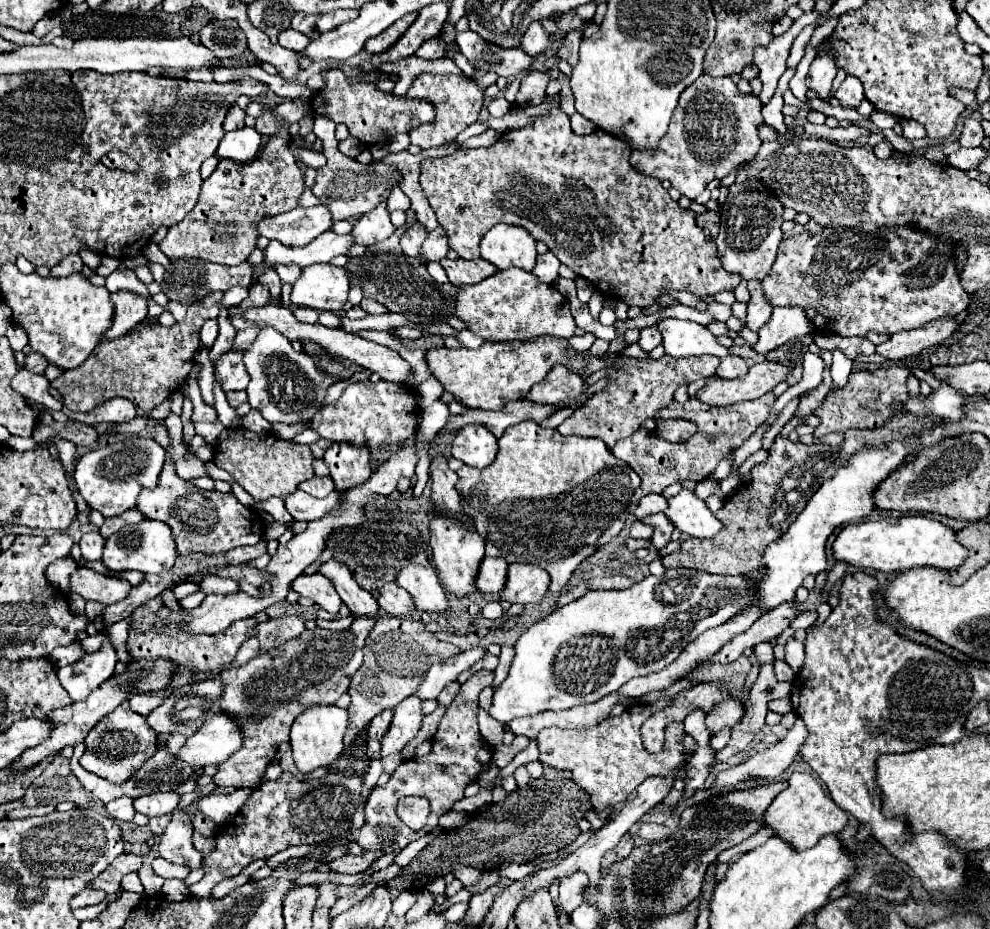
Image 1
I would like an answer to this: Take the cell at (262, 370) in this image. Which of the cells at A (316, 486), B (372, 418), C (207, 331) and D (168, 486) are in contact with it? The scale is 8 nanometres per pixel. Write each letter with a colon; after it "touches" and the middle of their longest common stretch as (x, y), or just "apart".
A: apart
B: touches (314, 416)
C: apart
D: apart

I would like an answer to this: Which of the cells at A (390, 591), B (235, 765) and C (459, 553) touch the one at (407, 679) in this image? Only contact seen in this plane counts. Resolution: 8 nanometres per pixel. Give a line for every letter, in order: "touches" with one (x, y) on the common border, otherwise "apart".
A: touches (395, 615)
B: touches (363, 655)
C: apart

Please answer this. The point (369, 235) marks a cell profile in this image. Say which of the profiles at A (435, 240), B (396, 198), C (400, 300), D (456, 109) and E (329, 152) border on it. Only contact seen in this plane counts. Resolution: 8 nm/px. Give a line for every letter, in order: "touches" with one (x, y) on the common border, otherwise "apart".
A: apart
B: touches (386, 208)
C: touches (382, 240)
D: apart
E: touches (372, 210)

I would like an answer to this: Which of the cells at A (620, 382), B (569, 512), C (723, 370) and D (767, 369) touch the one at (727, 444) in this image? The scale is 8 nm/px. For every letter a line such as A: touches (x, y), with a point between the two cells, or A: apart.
A: touches (628, 436)
B: touches (632, 469)
C: apart
D: touches (732, 403)

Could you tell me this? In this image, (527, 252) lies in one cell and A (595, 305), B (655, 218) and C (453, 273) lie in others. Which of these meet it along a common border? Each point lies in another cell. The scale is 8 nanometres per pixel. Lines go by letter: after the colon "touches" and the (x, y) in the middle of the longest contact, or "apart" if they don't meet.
A: apart
B: touches (509, 224)
C: touches (489, 262)

